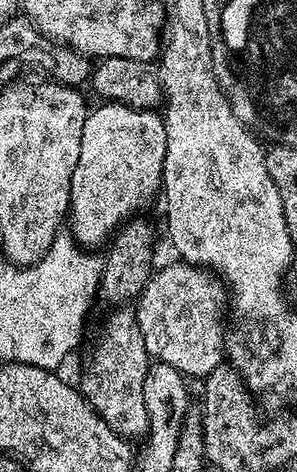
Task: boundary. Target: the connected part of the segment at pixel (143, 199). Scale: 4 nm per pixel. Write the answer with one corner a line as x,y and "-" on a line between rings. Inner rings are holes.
100,103
100,106
93,108
89,112
86,123
82,127
82,151
78,151
78,167
74,167
74,175
70,183
70,221
72,217
72,226
70,232
76,238
77,245
81,247
92,247
88,245
103,246
115,234
116,230
124,224
125,221
131,221
137,216
152,200
157,200
158,194
161,192
164,180
162,179
162,171
164,170
164,160
166,159
166,127
164,126
164,118
159,112
151,109
135,109
129,105
118,105
115,103

